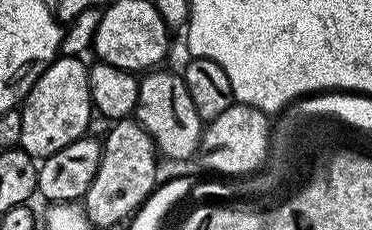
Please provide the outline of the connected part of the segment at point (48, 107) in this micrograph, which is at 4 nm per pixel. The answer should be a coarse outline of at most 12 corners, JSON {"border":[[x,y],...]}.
{"border":[[55,59],[21,103],[19,146],[42,160],[88,133],[89,66]]}

